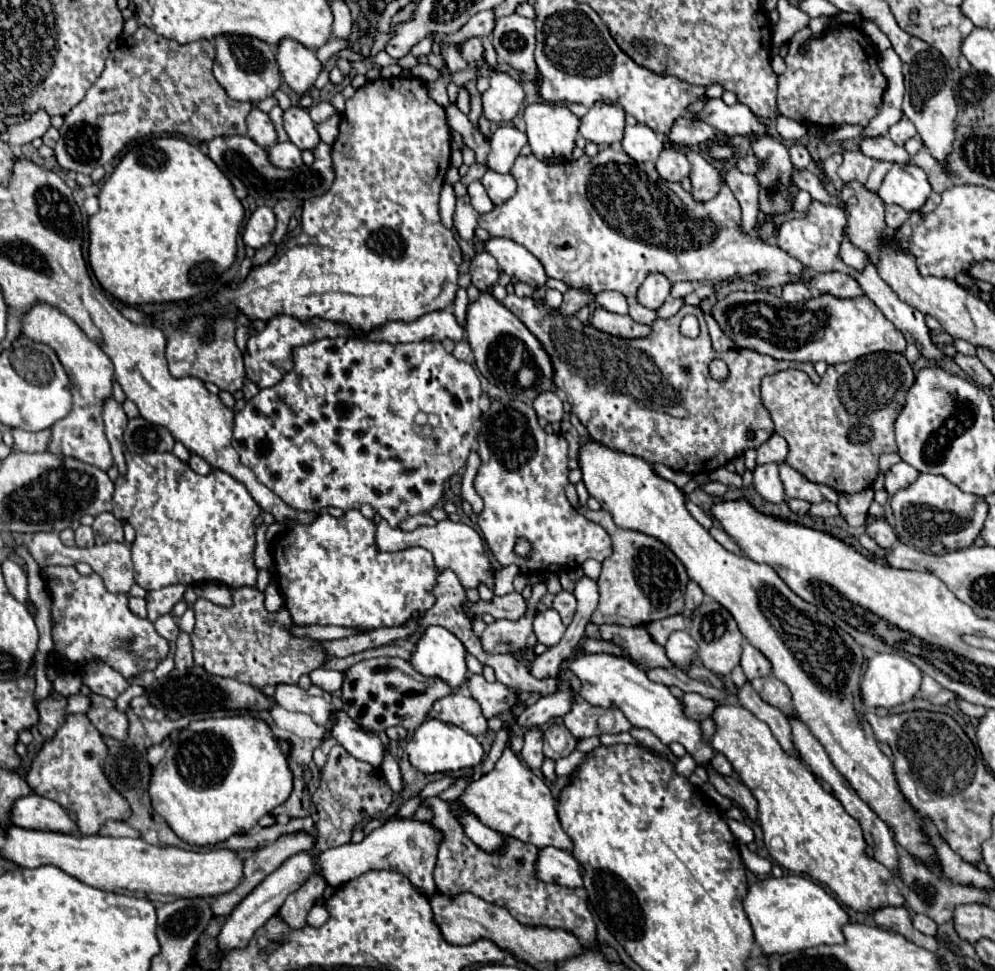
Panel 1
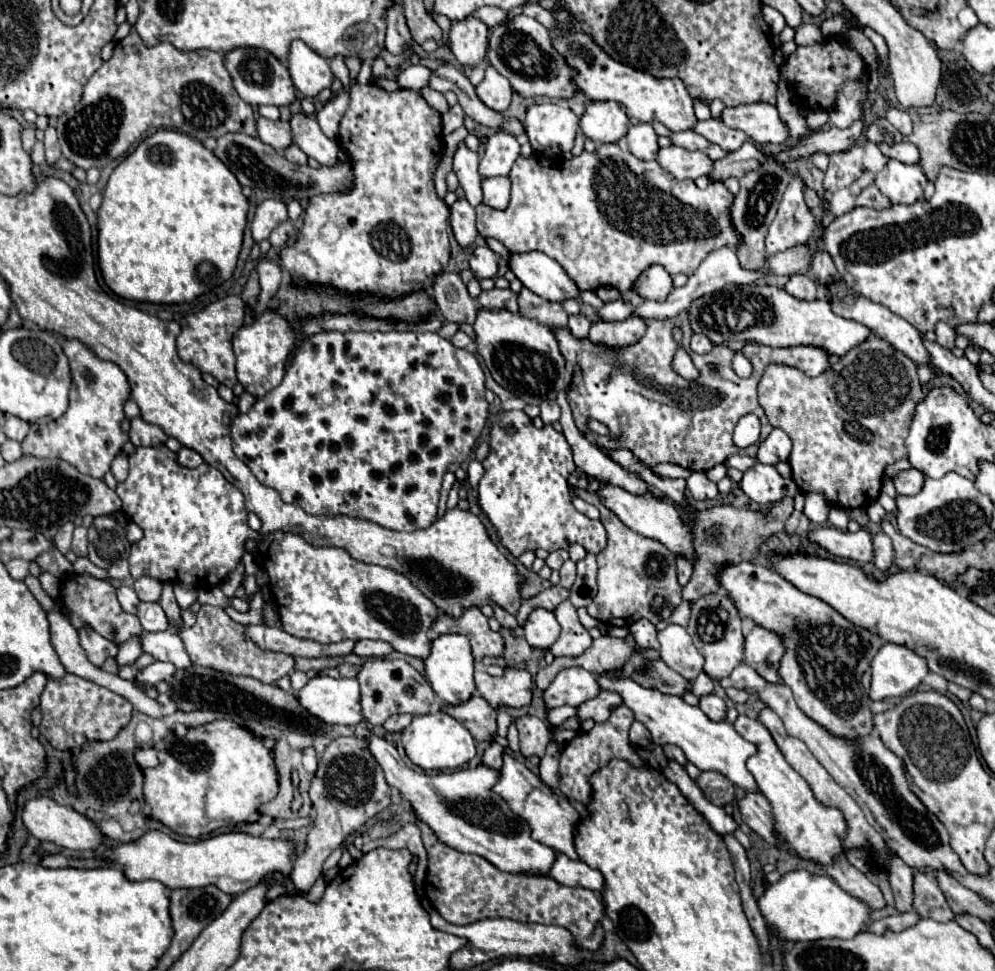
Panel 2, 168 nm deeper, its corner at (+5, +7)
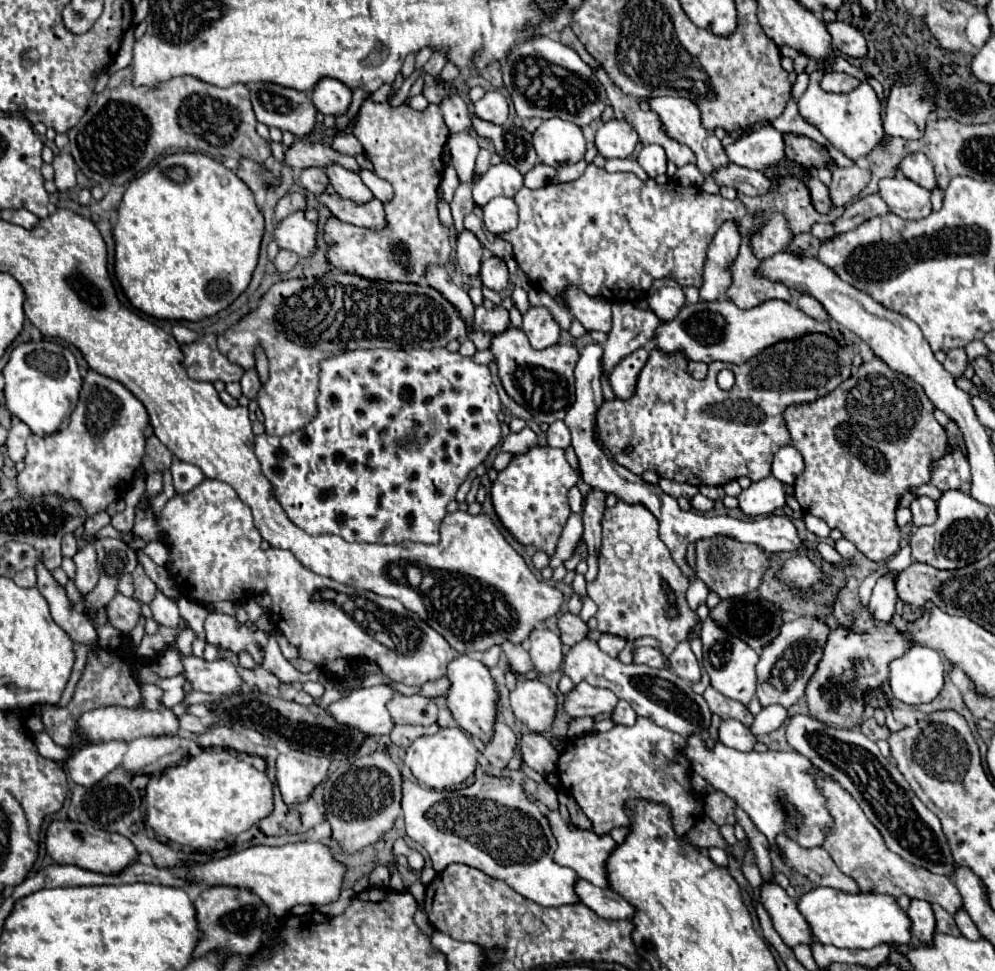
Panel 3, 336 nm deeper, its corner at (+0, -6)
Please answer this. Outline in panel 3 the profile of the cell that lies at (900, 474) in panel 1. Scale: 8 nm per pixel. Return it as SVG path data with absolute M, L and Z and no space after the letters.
M918 497L910 503L910 511L912 511L912 523L916 527L920 525L930 525L936 521L936 501L930 497Z

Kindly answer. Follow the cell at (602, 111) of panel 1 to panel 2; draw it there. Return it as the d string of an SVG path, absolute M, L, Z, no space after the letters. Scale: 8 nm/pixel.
M589 102L581 116L581 130L587 138L599 144L619 142L629 130L629 118L621 104Z

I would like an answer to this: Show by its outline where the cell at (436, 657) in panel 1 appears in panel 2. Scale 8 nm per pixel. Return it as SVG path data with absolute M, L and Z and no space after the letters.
M443 634L437 640L433 640L431 656L425 660L425 676L431 682L435 694L445 704L455 706L467 702L477 692L473 680L473 654L471 654L469 640L459 634Z

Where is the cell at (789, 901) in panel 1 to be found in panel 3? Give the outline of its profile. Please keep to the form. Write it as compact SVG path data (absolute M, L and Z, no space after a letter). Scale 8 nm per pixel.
M814 887L806 891L798 899L798 909L804 915L804 919L810 925L812 941L820 945L834 945L840 949L872 949L878 943L908 943L910 941L910 919L908 915L896 905L894 897L878 895L878 893L860 893L860 895L848 895L830 887Z

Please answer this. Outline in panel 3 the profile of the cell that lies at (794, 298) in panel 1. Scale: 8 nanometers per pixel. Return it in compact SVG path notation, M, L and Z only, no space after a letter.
M800 295L800 299L798 299L798 309L802 311L802 313L806 313L808 317L812 317L812 319L816 319L816 321L828 321L830 317L828 317L828 313L826 313L826 309L812 297L812 295Z

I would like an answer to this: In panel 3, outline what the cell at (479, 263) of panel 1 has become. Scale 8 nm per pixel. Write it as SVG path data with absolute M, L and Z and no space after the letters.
M490 257L482 261L482 269L480 269L480 279L488 289L494 291L502 291L508 285L508 269L506 263L498 257Z

